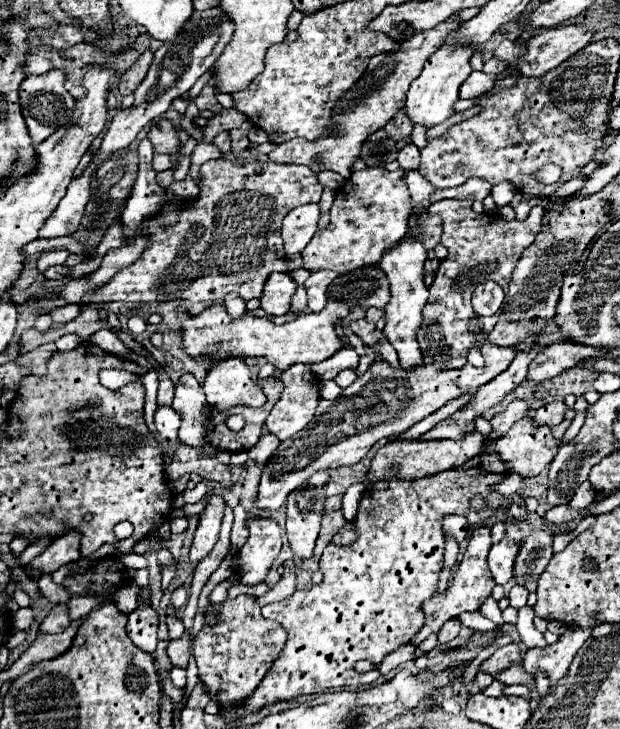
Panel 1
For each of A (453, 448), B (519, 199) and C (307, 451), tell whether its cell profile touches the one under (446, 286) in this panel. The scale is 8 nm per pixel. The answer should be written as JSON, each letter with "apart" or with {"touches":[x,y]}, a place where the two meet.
{"A":"apart","B":{"touches":[528,212]},"C":{"touches":[443,369]}}

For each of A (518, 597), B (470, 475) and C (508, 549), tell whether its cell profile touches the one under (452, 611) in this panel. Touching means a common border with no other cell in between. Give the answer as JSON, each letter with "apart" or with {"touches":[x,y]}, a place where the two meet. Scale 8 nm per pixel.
{"A":"apart","B":{"touches":[423,616]},"C":{"touches":[488,566]}}

